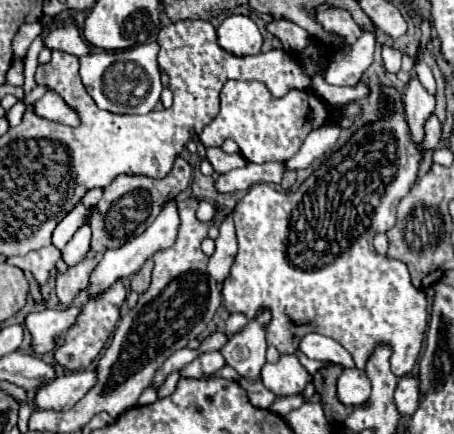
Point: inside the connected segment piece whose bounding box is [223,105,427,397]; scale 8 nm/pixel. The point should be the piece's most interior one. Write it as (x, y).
(319, 273)

